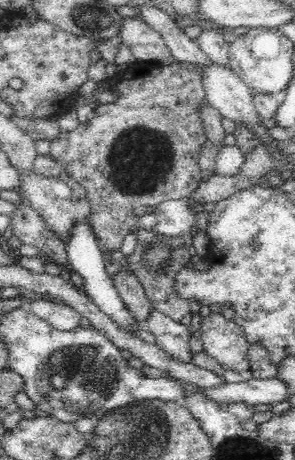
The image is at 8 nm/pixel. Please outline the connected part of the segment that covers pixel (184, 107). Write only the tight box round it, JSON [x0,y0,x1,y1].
[49,61,208,255]

